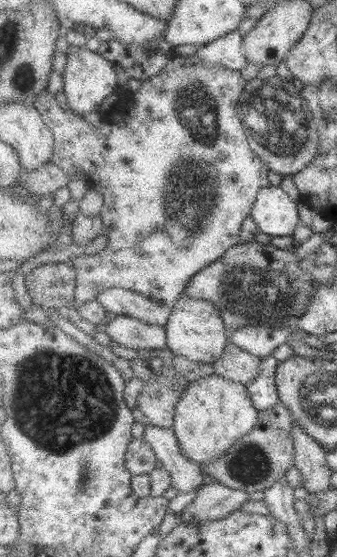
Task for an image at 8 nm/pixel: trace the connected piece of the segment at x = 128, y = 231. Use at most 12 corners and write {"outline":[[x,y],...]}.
{"outline":[[175,57],[94,126],[48,90],[51,161],[102,192],[76,300],[173,308],[242,243],[269,166],[248,81]]}

